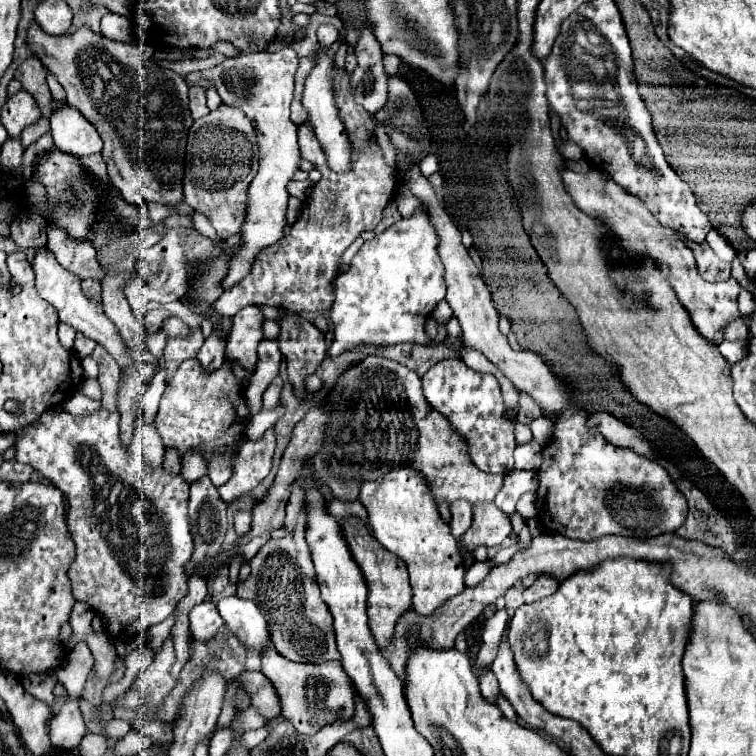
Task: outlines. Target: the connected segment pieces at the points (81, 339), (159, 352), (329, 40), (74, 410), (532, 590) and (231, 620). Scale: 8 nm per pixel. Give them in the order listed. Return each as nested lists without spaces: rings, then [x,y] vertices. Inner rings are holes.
[[[78,333],[78,335],[76,335],[76,341],[74,341],[74,351],[76,351],[80,357],[90,355],[90,353],[94,351],[94,347],[96,347],[96,341],[92,341],[92,339],[84,337],[82,333]]]
[[[162,330],[146,336],[146,346],[157,360],[163,357],[167,339],[167,335]]]
[[[320,25],[318,27],[318,43],[322,47],[328,49],[332,43],[336,43],[336,39],[338,39],[338,31],[334,25]]]
[[[74,393],[64,405],[62,405],[66,411],[70,411],[72,415],[90,415],[98,409],[102,409],[102,403],[100,401],[94,401],[82,393]]]
[[[542,575],[542,577],[538,577],[538,579],[524,591],[524,601],[526,601],[526,603],[540,601],[540,599],[552,595],[556,589],[558,589],[558,581],[556,581],[554,577]]]
[[[238,595],[218,599],[216,607],[220,609],[220,617],[230,627],[230,631],[254,651],[262,651],[270,643],[270,635],[266,629],[266,619],[254,601],[242,599]]]

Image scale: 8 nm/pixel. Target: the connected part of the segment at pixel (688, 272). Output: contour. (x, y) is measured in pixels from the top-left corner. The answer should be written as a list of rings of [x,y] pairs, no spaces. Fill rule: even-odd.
[[[562,169],[562,183],[566,185],[566,191],[570,193],[578,209],[590,213],[592,217],[602,217],[602,221],[610,223],[612,233],[616,233],[624,249],[634,251],[642,257],[650,257],[656,263],[656,267],[660,267],[660,271],[664,271],[672,279],[670,285],[682,307],[688,311],[692,325],[706,341],[720,345],[724,341],[724,327],[740,317],[736,297],[742,287],[734,278],[714,284],[704,281],[696,271],[692,251],[682,243],[678,233],[674,233],[674,229],[658,225],[658,221],[654,221],[654,215],[642,205],[642,201],[630,197],[630,193],[626,193],[626,189],[622,189],[618,183],[610,181],[610,177],[602,173],[602,169],[592,169],[590,173]]]

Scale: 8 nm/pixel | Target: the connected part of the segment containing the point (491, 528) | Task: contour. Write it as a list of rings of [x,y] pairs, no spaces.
[[[494,503],[486,505],[472,505],[474,519],[470,529],[462,535],[462,541],[458,543],[462,557],[466,553],[472,553],[476,547],[494,547],[500,545],[512,531],[508,515],[504,515]]]

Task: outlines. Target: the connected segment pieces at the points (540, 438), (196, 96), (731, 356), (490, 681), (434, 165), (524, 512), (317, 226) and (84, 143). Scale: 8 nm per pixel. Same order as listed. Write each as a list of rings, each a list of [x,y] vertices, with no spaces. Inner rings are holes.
[[[538,417],[538,419],[534,419],[532,423],[530,423],[530,431],[532,431],[532,437],[534,437],[534,441],[538,441],[540,445],[546,445],[548,441],[550,441],[550,437],[552,437],[552,419],[548,419],[548,417]]]
[[[190,87],[190,111],[192,111],[192,117],[198,119],[198,117],[204,117],[210,109],[206,105],[206,95],[200,87]]]
[[[724,341],[718,349],[720,349],[722,357],[730,365],[734,365],[734,363],[738,363],[746,355],[746,341]]]
[[[488,671],[484,677],[480,677],[480,689],[482,689],[482,695],[488,697],[490,701],[494,701],[494,695],[498,693],[498,681],[494,677],[492,671]]]
[[[434,153],[428,154],[420,161],[419,167],[425,177],[430,177],[432,173],[439,170],[438,157]]]
[[[524,493],[518,503],[516,503],[516,511],[522,515],[522,519],[532,519],[536,517],[536,495],[534,493]]]
[[[308,121],[298,125],[298,145],[302,159],[310,161],[322,173],[322,179],[314,183],[298,221],[288,233],[276,245],[262,249],[254,257],[250,273],[212,303],[212,309],[224,317],[232,317],[248,305],[274,305],[286,311],[290,309],[290,313],[328,311],[334,301],[334,279],[342,271],[342,253],[360,233],[380,223],[384,207],[398,189],[398,169],[386,165],[376,137],[372,137],[366,149],[350,145],[350,173],[334,173],[326,167],[326,155]]]
[[[74,107],[58,109],[50,119],[50,127],[54,145],[62,153],[86,157],[92,153],[100,153],[102,149],[102,139],[98,131]]]

